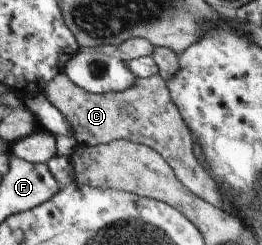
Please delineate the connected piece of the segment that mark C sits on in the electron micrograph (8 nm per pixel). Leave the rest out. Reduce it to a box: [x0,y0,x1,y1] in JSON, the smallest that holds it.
[43,72,220,208]

